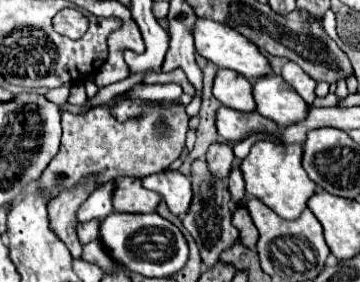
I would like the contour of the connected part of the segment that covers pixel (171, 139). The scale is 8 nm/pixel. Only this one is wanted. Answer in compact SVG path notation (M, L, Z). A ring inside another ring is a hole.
M122 95L104 107L90 109L86 115L62 113L60 151L36 181L36 189L40 189L46 199L54 199L58 193L84 183L86 177L96 177L96 187L102 187L118 175L142 179L164 171L182 155L188 131L188 115L182 105L174 105L170 109L148 109L138 121L132 119L118 123L110 115L110 109L120 101ZM158 121L166 125L164 133L156 129L160 125Z

